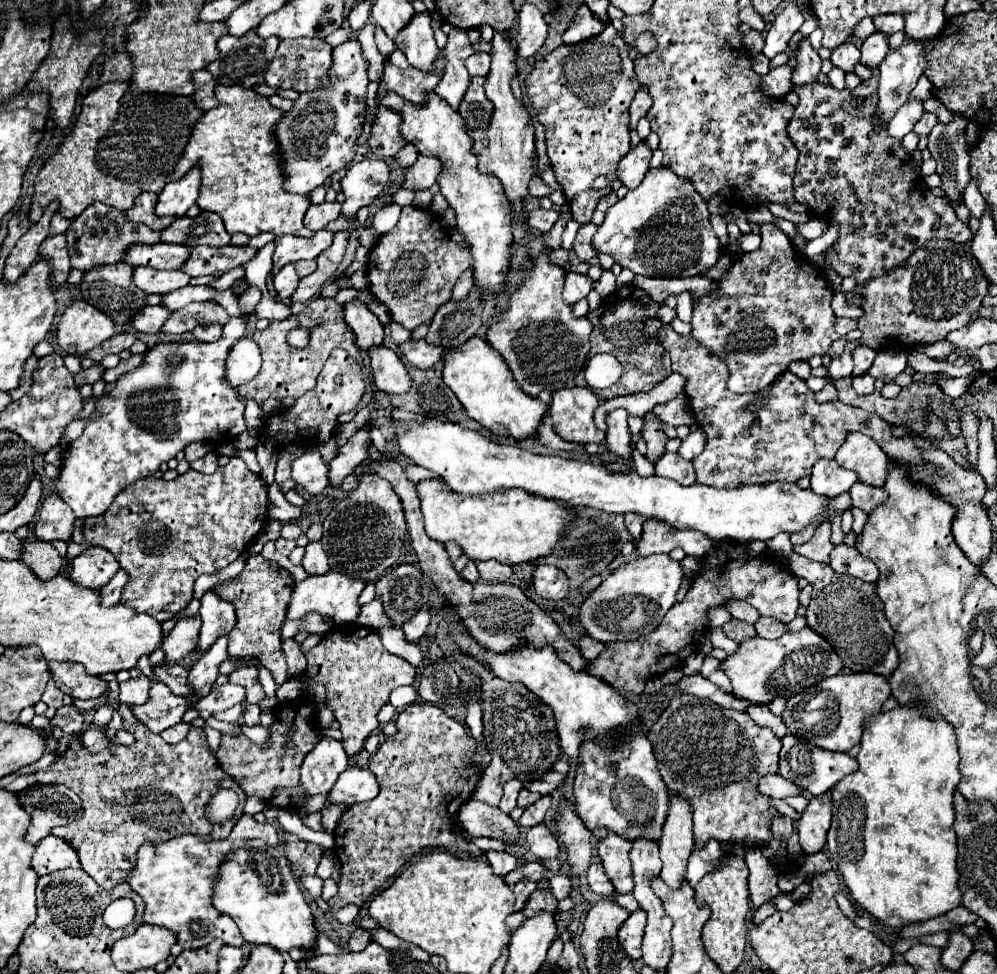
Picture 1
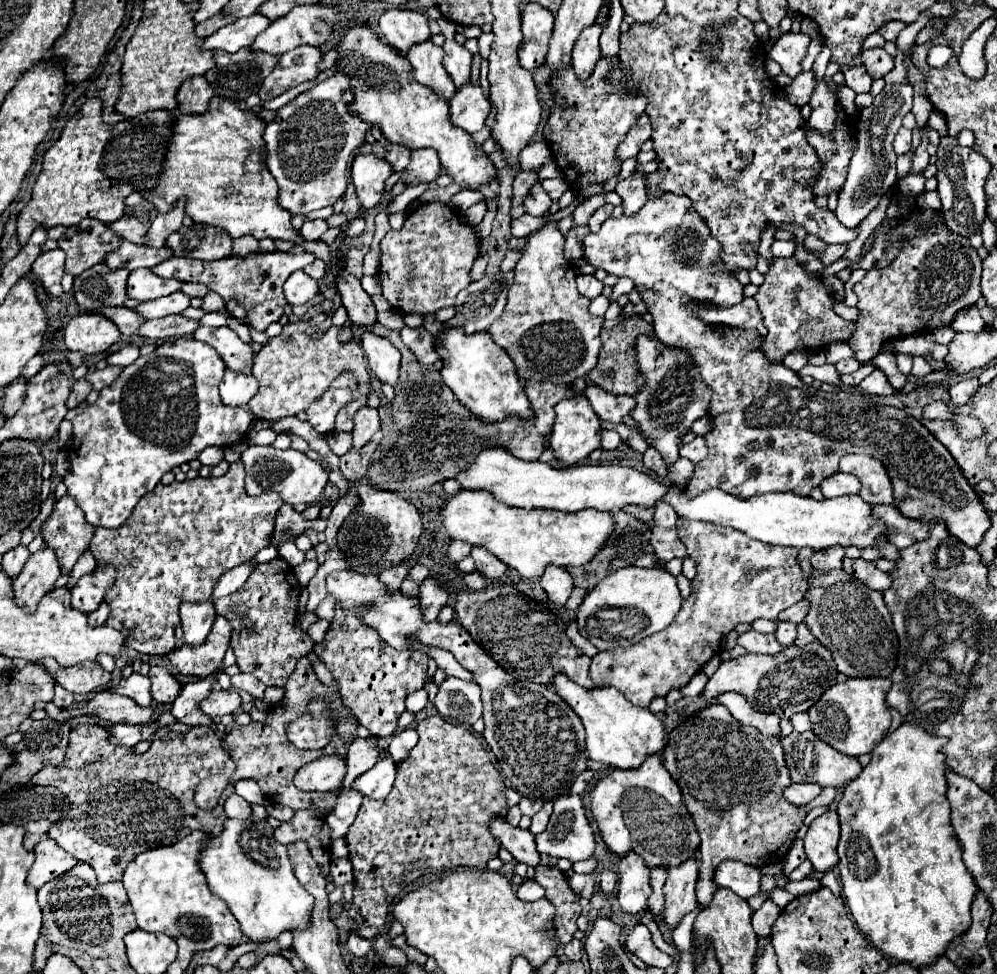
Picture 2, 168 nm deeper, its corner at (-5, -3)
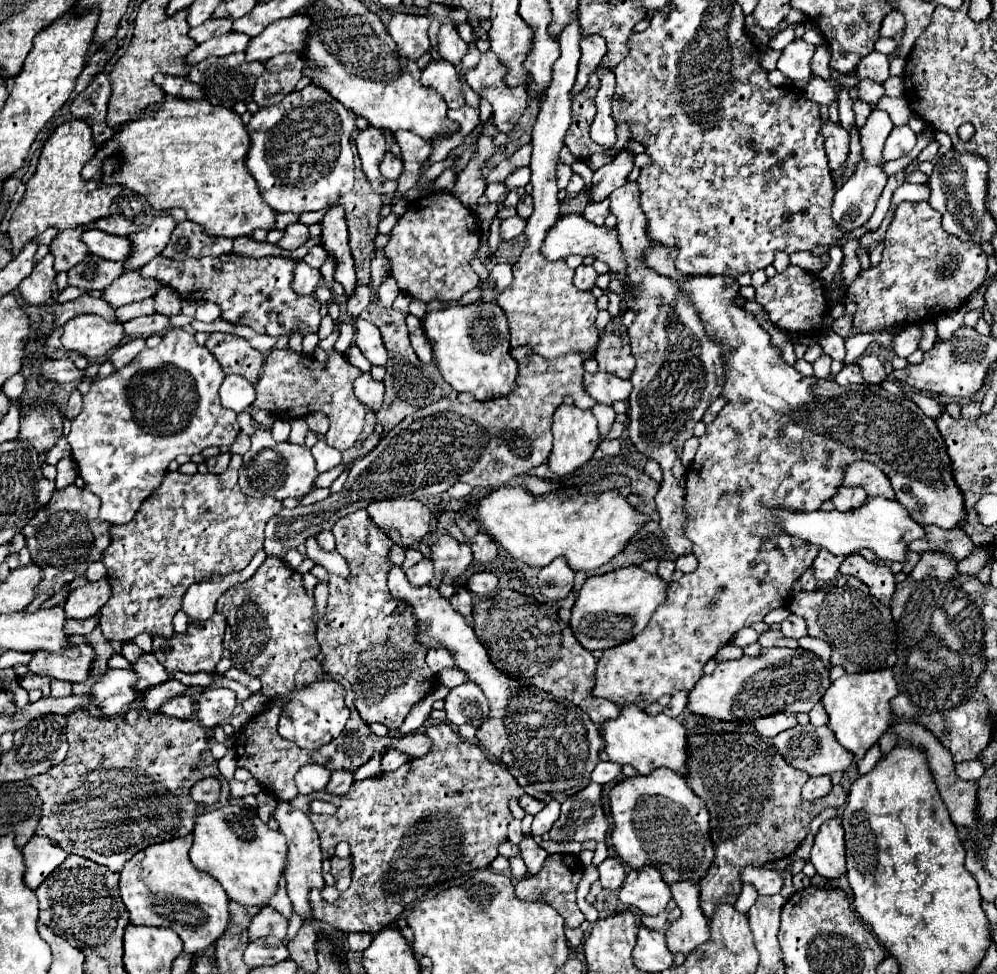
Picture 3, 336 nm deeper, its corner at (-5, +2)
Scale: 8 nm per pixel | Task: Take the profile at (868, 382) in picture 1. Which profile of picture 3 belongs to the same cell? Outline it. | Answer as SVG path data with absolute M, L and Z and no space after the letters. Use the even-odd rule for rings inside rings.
M865 355L865 357L857 359L857 363L863 367L865 383L881 385L883 381L887 381L887 371L885 371L885 367L881 365L881 361L875 355Z

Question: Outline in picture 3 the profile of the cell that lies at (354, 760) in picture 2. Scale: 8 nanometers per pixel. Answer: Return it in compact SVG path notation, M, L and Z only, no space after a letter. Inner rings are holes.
M341 769L331 775L331 781L327 783L327 791L335 793L335 795L345 795L351 785L353 785L353 773Z

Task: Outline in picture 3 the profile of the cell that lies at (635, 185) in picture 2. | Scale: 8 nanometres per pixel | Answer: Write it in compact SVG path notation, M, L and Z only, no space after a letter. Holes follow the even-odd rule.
M627 181L611 195L611 213L617 217L619 243L627 259L627 273L631 283L641 287L639 295L629 303L637 313L635 321L627 329L631 341L631 353L637 361L631 375L633 391L629 395L629 439L649 459L655 459L663 469L663 481L655 497L659 527L671 547L681 557L691 553L691 541L683 535L683 489L685 467L681 465L683 443L693 435L695 423L701 421L705 409L715 401L723 387L723 361L719 345L715 345L705 333L703 325L693 309L673 309L681 295L679 283L657 275L643 263L643 253L649 245L647 219L639 207L639 187L635 181Z

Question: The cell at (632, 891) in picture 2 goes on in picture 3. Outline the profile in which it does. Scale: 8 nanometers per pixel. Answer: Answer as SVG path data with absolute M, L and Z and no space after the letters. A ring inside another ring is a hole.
M647 865L629 871L623 887L619 889L619 899L629 907L639 907L645 915L659 915L667 907L671 891L659 871Z

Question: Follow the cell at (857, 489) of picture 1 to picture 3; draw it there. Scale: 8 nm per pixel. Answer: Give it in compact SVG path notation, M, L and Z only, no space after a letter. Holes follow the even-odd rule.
M923 525L925 529L925 537L919 541L909 543L909 551L915 553L923 553L923 551L943 551L949 553L951 557L955 557L957 561L965 559L967 555L971 555L971 551L975 549L975 545L971 543L971 539L967 537L967 533L963 529L939 529L935 525Z

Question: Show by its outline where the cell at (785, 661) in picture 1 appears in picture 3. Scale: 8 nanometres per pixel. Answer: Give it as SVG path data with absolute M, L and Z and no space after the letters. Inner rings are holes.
M769 647L761 649L755 657L743 655L741 659L723 661L711 675L703 675L689 693L687 709L691 713L721 721L751 721L755 717L765 717L779 711L809 713L813 705L821 701L829 685L829 667L825 667L815 653L801 647Z

